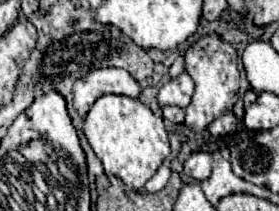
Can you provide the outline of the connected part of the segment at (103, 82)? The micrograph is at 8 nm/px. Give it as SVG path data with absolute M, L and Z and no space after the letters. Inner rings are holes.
M120 68L90 70L84 78L74 82L72 98L74 98L76 112L84 118L90 106L102 94L124 94L130 98L138 98L140 84L126 70L120 70Z

